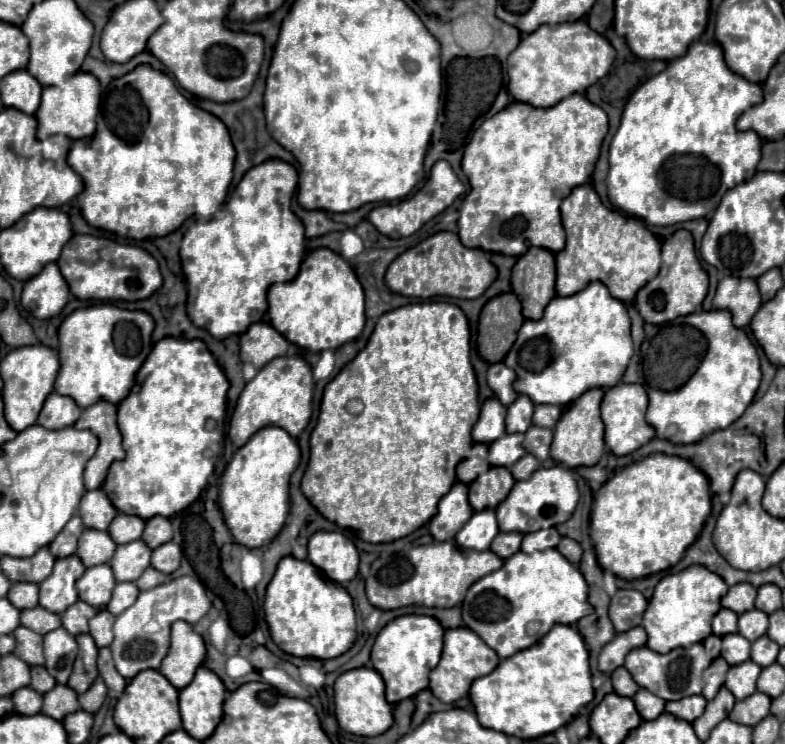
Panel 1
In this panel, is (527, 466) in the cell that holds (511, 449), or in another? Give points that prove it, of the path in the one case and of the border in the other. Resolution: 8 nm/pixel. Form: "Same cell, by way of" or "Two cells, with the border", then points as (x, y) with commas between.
Two cells, with the border (510, 469), (512, 468), (512, 466), (515, 466), (516, 462), (520, 461), (520, 458), (523, 458), (527, 453)

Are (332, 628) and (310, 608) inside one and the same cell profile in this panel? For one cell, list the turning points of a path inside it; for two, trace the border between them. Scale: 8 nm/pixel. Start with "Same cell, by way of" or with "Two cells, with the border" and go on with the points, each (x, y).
Same cell, by way of (318, 619)

